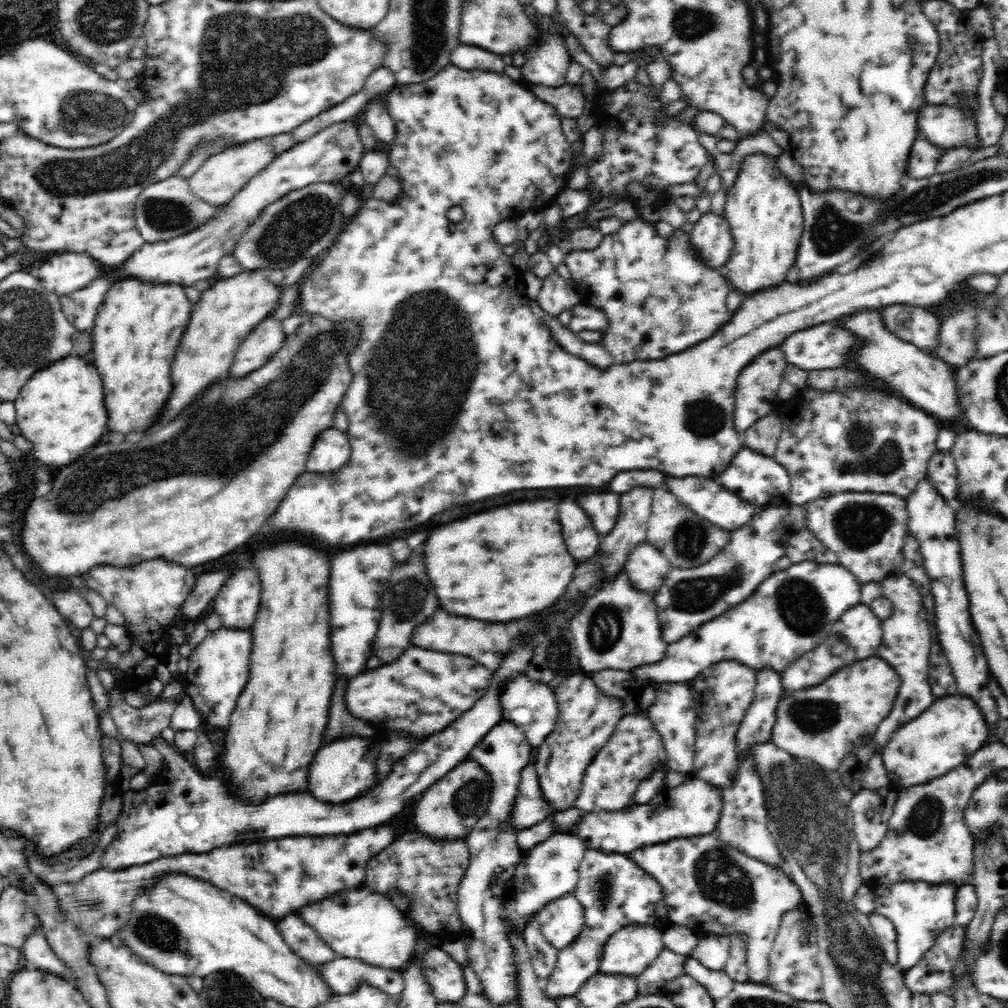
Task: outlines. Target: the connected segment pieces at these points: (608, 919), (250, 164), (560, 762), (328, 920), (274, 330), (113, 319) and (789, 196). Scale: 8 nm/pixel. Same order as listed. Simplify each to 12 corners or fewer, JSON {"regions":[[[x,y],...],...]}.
{"regions":[[[587,849],[573,896],[584,928],[542,981],[554,1003],[601,972],[618,930],[674,926],[630,854]],[[269,139],[209,156],[190,189],[226,205],[278,156]],[[574,673],[532,763],[556,811],[574,807],[625,700]],[[366,884],[304,904],[337,957],[402,971],[418,930]],[[272,314],[243,340],[229,369],[237,377],[268,362],[287,338]],[[116,282],[92,332],[108,430],[166,412],[193,303]],[[746,154],[727,190],[747,294],[786,280],[804,230],[778,155]]]}

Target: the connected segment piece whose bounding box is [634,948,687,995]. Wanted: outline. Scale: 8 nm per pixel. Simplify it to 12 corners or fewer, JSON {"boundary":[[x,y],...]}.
{"boundary":[[666,948],[634,977],[640,994],[660,995],[684,975],[687,958]]}

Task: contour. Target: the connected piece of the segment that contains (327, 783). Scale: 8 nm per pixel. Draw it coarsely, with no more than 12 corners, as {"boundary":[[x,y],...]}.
{"boundary":[[379,737],[322,744],[307,790],[343,803],[373,786]]}

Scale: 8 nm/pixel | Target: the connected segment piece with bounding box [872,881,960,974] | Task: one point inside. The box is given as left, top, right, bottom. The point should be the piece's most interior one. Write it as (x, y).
(920, 912)

